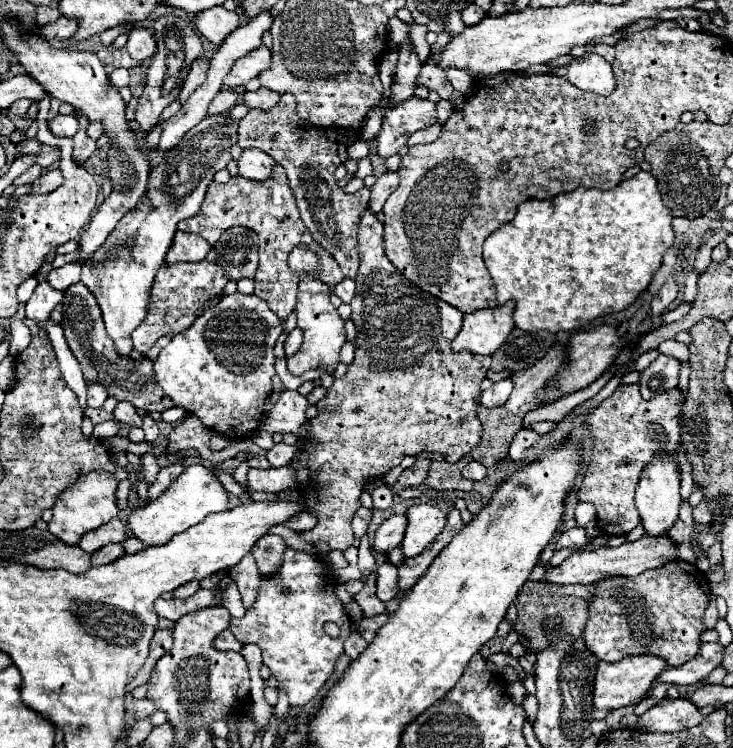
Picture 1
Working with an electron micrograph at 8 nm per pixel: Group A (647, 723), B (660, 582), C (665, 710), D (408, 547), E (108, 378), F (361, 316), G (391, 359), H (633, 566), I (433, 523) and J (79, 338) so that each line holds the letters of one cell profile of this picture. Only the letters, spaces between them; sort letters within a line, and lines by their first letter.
A C
B
D I
E J
F G
H

